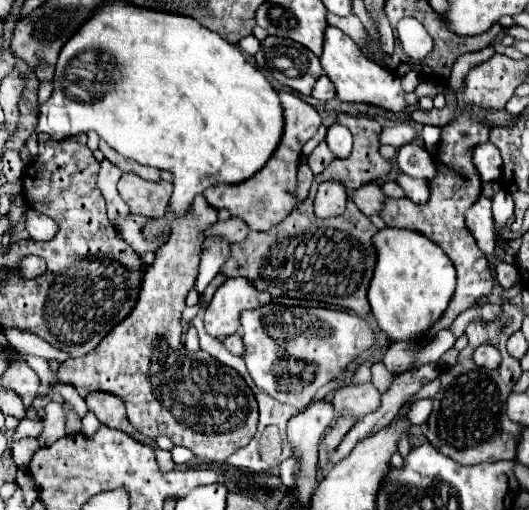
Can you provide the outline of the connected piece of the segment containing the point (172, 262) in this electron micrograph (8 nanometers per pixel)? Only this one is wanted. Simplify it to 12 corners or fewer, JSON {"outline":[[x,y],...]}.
{"outline":[[198,194],[156,250],[132,314],[58,366],[124,400],[144,436],[224,462],[256,434],[244,378],[182,344]]}

